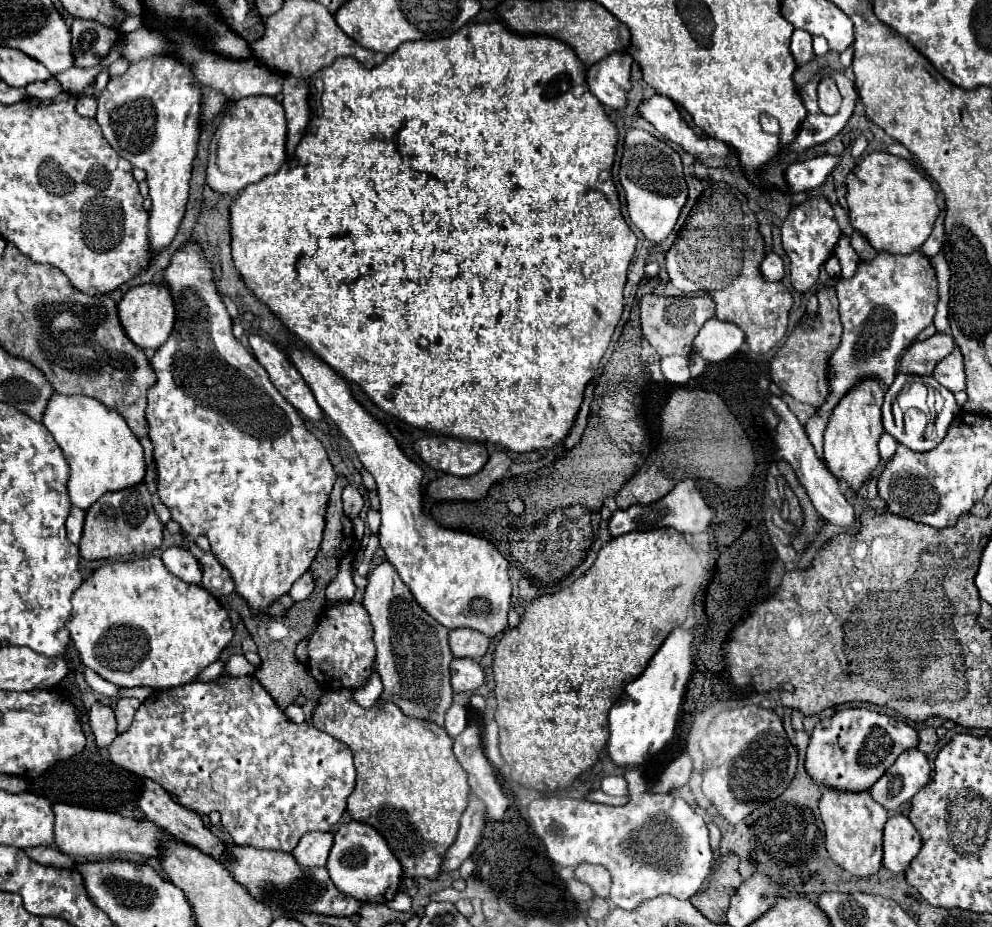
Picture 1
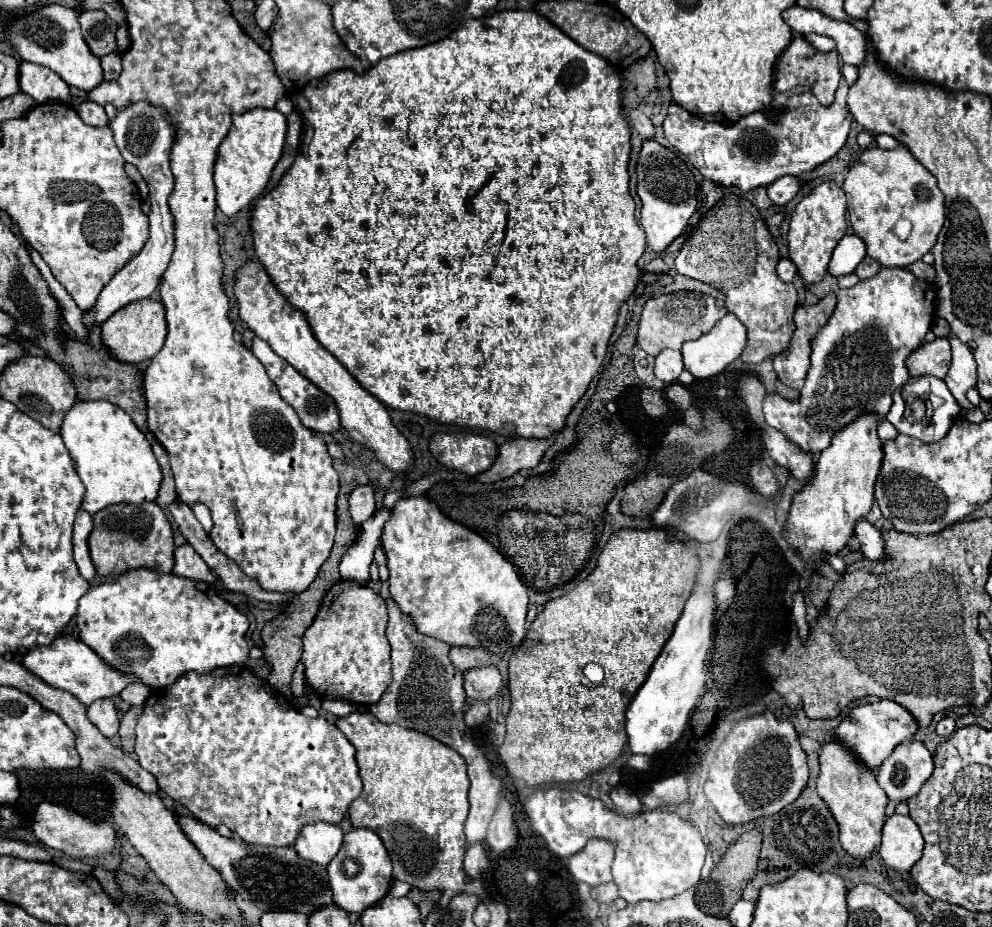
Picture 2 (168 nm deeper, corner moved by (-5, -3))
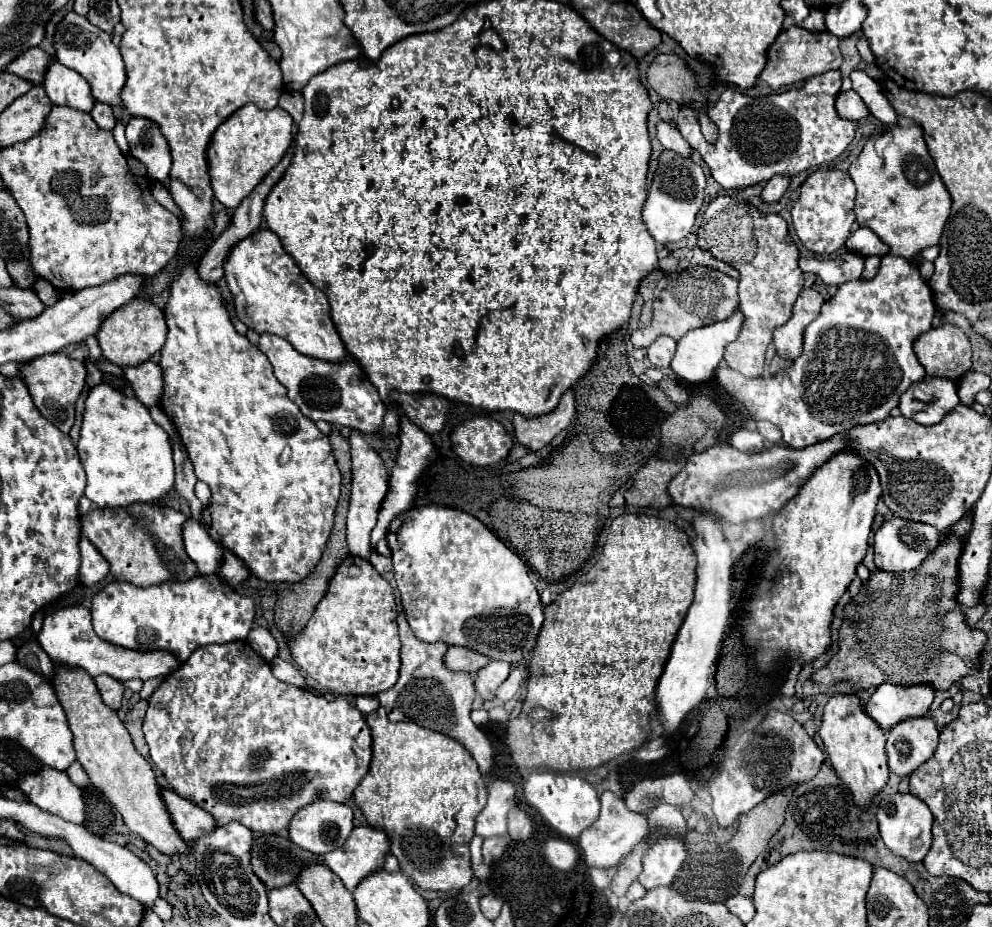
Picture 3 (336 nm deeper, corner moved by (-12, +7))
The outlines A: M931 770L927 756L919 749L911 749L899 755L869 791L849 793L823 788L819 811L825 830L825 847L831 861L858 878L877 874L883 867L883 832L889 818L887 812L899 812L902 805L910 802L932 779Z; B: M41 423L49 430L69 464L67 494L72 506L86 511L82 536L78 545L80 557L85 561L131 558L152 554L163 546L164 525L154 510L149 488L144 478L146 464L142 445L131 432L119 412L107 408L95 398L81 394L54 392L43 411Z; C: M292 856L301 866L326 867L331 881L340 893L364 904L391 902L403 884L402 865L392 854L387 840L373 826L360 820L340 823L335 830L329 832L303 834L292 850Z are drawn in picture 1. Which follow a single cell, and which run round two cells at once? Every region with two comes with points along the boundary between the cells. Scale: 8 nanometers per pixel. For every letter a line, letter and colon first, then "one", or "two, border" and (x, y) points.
A: two, border (868, 791), (872, 798), (886, 812)
B: two, border (143, 481), (120, 490), (105, 492), (86, 511)
C: two, border (333, 831), (333, 840), (325, 862), (326, 866)

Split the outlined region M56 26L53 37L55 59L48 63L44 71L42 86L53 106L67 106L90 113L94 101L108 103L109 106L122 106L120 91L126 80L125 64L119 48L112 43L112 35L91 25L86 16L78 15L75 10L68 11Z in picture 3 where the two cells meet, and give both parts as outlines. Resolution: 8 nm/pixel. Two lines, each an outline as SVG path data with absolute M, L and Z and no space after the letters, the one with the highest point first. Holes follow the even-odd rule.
M75 10L68 11L62 18L53 37L55 60L83 76L96 101L121 107L120 91L126 80L126 72L120 50L112 43L112 35L91 25L86 16L78 15Z
M55 59L44 71L42 86L53 106L67 106L90 113L96 100L86 79Z

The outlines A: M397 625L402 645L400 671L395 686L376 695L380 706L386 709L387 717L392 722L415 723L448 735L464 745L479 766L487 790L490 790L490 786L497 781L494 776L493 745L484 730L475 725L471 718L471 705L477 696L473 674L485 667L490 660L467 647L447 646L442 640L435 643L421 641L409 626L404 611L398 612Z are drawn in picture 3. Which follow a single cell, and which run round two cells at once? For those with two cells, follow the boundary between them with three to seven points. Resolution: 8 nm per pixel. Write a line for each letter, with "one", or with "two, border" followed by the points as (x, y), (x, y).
A: two, border (448, 646), (444, 655), (445, 665), (453, 670), (465, 670), (472, 675)

